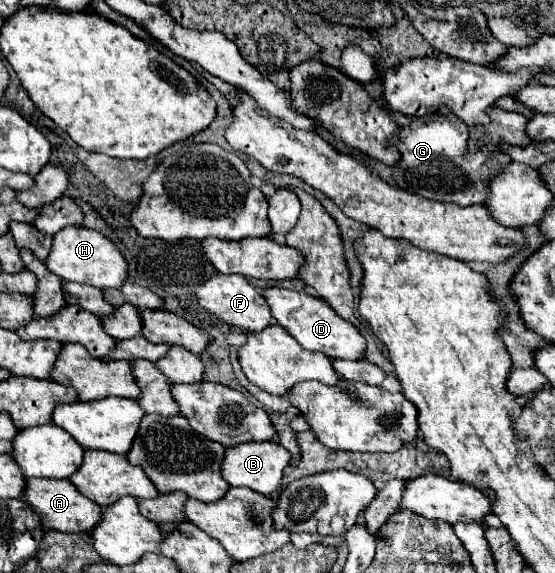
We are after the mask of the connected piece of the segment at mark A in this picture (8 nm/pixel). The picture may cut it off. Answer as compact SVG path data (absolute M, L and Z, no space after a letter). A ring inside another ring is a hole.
M27 479L27 503L35 513L39 513L45 529L65 533L91 533L101 519L101 507L95 501L83 497L67 479Z

